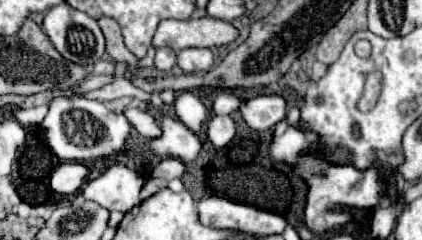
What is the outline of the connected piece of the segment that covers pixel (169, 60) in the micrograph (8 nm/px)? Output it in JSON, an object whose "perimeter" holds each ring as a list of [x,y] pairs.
{"perimeter":[[[160,47],[156,49],[156,57],[154,57],[154,67],[158,71],[170,71],[176,65],[176,53],[170,47]]]}

